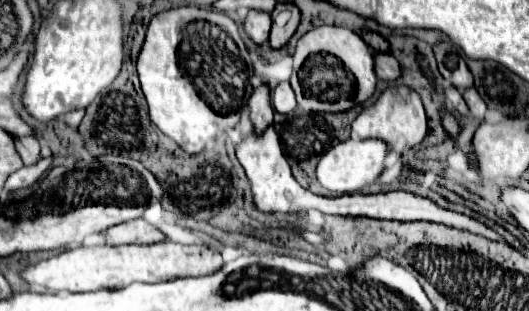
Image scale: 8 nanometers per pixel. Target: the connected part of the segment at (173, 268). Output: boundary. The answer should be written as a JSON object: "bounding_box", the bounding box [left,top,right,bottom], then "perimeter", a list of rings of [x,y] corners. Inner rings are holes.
{"bounding_box":[23,218,223,292],"perimeter":[[[143,218],[113,226],[107,230],[107,244],[111,246],[81,246],[81,248],[73,248],[73,250],[51,250],[57,251],[57,256],[47,258],[35,266],[27,266],[23,270],[23,280],[27,280],[31,286],[37,288],[45,288],[49,292],[91,292],[91,290],[117,290],[117,288],[125,288],[133,282],[165,282],[165,280],[175,280],[181,276],[207,276],[213,274],[215,270],[219,270],[223,266],[223,258],[217,250],[213,250],[211,246],[205,244],[177,244],[177,242],[163,242],[165,234],[155,228],[153,224],[145,222]]]}

